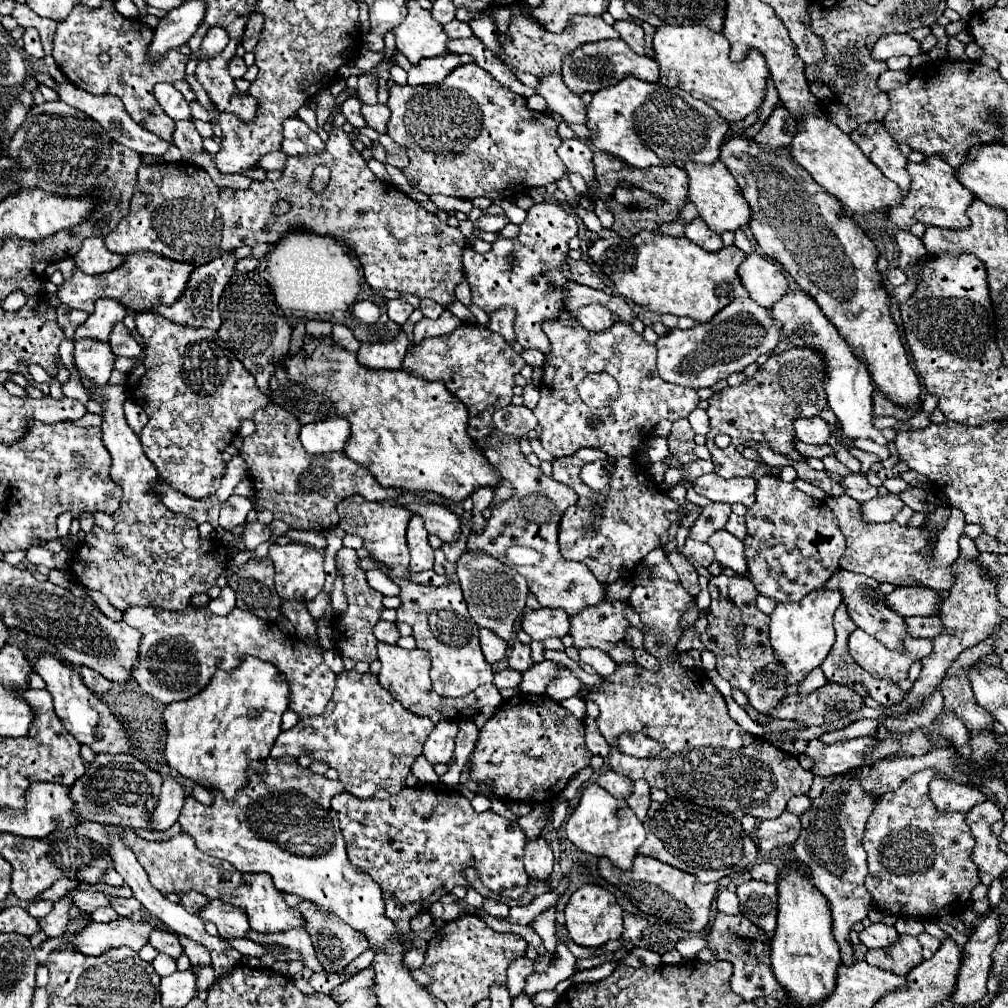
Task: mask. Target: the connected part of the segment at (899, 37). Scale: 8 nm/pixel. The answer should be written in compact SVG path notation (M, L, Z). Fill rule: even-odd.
M890 34L890 36L882 36L872 48L872 56L876 60L888 60L892 56L902 56L902 54L910 58L922 54L920 42L914 40L910 34Z

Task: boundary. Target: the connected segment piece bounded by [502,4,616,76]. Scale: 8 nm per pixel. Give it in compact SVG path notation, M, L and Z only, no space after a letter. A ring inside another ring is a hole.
M520 4L512 6L510 34L512 34L514 40L510 44L502 46L504 52L508 54L506 66L508 68L518 68L522 72L530 72L534 76L548 74L548 72L560 74L560 64L562 64L564 56L568 56L580 44L596 42L596 40L604 40L604 38L616 38L616 30L612 26L608 26L600 16L572 16L572 20L568 22L568 26L560 34L544 32L540 28L540 24L536 24L534 20L528 20L524 16L524 10L520 8Z

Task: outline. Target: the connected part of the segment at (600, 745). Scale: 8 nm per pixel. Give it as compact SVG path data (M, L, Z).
M586 718L586 746L592 750L592 754L606 758L610 754L610 744L598 730L598 722L594 718Z

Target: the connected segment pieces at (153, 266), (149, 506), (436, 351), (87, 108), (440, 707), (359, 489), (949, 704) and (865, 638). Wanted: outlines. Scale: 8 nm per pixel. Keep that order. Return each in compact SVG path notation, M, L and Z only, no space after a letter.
M132 252L126 256L124 264L114 272L90 276L74 268L72 276L58 286L56 296L62 304L76 310L84 310L88 314L94 310L96 298L116 298L128 310L149 311L156 304L174 304L182 296L190 274L192 274L190 264L180 264L176 260L168 260L164 256L156 256L150 252Z
M86 376L82 378L82 382L94 400L104 400L102 414L100 414L102 416L102 426L100 426L102 440L112 456L110 476L116 484L122 486L124 494L122 494L120 508L112 516L116 520L114 532L108 534L96 526L92 534L86 534L84 542L80 544L80 548L76 550L76 554L72 558L72 574L82 586L86 586L90 590L100 590L104 596L108 596L110 604L122 612L128 610L130 606L144 606L144 604L164 608L164 610L184 610L186 606L190 606L192 594L208 592L216 584L216 578L220 576L220 572L226 568L226 562L228 562L226 548L216 540L202 540L198 534L198 524L194 520L190 520L182 514L174 514L172 510L164 508L164 504L160 502L156 492L152 492L150 482L158 480L156 468L144 456L138 436L132 432L132 428L128 426L128 422L124 418L124 410L122 410L124 400L126 400L124 386L104 384L102 388L94 388Z
M462 324L460 330L446 334L446 336L436 336L436 338L424 338L420 344L414 344L408 348L404 362L402 362L402 370L422 378L422 380L442 380L448 390L464 402L464 406L470 412L470 426L468 426L468 434L474 440L484 440L492 434L494 424L492 424L492 414L498 408L504 408L510 404L512 400L512 388L514 388L514 374L518 374L524 366L524 358L520 354L516 354L512 350L512 346L496 332L490 332L486 326L478 326L478 324Z
M64 82L58 86L58 92L60 92L60 100L64 100L66 104L70 104L72 108L78 108L82 110L84 114L92 116L96 122L102 124L102 128L112 136L112 140L128 146L128 148L134 148L136 152L140 152L142 155L154 155L162 156L173 142L164 141L156 136L152 136L152 132L146 132L144 128L140 128L130 116L128 112L124 112L124 104L118 96L92 96L80 88L76 88L72 82Z
M378 642L378 660L382 664L380 674L378 674L380 686L384 690L388 690L392 694L392 698L398 700L406 710L410 710L416 716L426 716L434 724L440 722L442 718L466 720L466 718L474 716L474 710L480 712L484 706L498 708L502 704L502 696L494 684L480 686L480 688L476 688L476 692L472 692L470 696L464 696L464 698L442 698L442 696L438 696L434 692L434 688L430 686L430 676L428 676L430 656L424 650L418 650L418 648L404 650L404 648L398 648L396 644Z
M268 404L260 408L252 420L256 424L256 432L244 438L240 456L246 460L250 476L254 476L256 508L272 510L274 518L284 520L290 528L320 532L336 526L339 522L338 502L354 494L366 500L386 500L400 494L392 492L392 488L382 488L372 480L368 468L350 460L344 452L324 456L306 452L298 438L302 424L288 410Z
M966 672L958 678L944 678L942 680L942 694L944 694L942 712L954 712L956 718L962 720L962 724L966 726L966 730L970 734L992 728L994 718L988 710L984 710L976 702L972 688L968 684Z
M856 628L850 634L848 640L852 658L858 666L862 666L866 672L870 672L874 678L880 680L892 680L898 684L900 680L908 678L910 666L928 656L932 652L932 640L930 638L906 638L906 652L888 650L884 644L880 644L874 636L868 636L864 630Z

